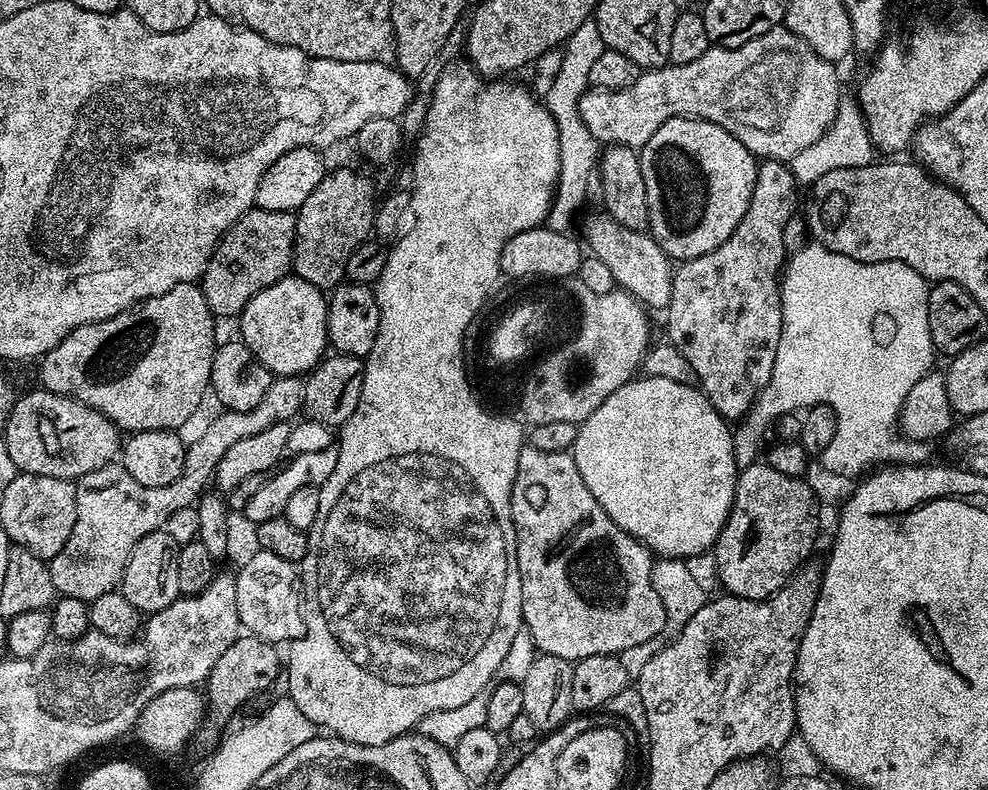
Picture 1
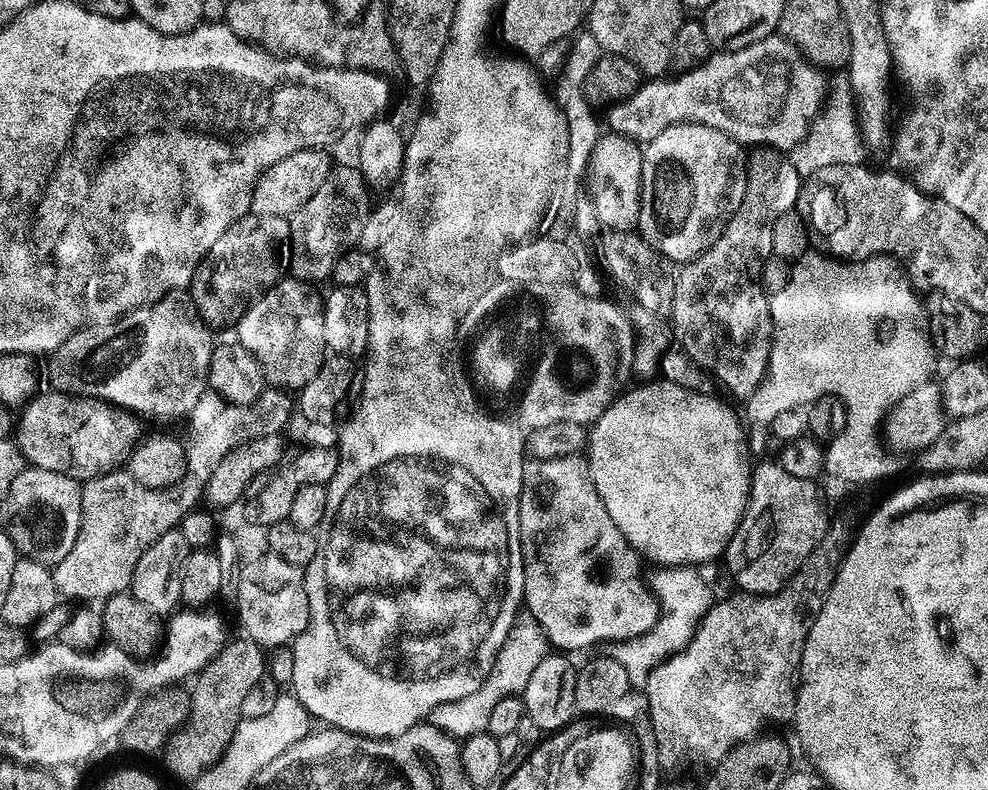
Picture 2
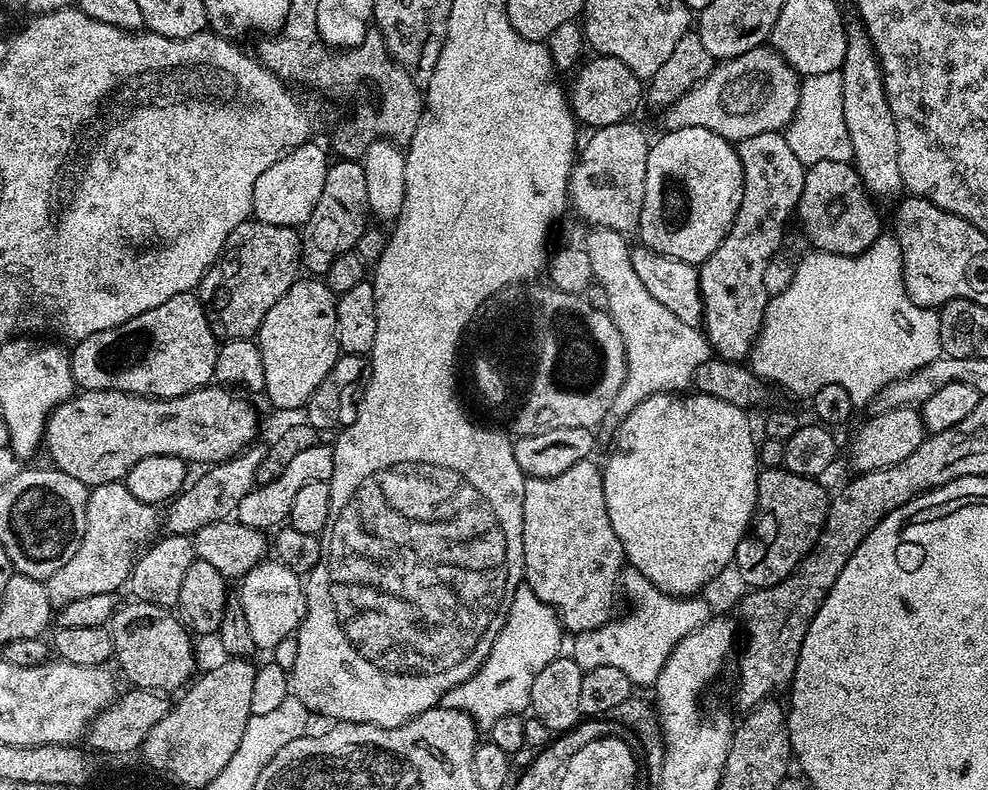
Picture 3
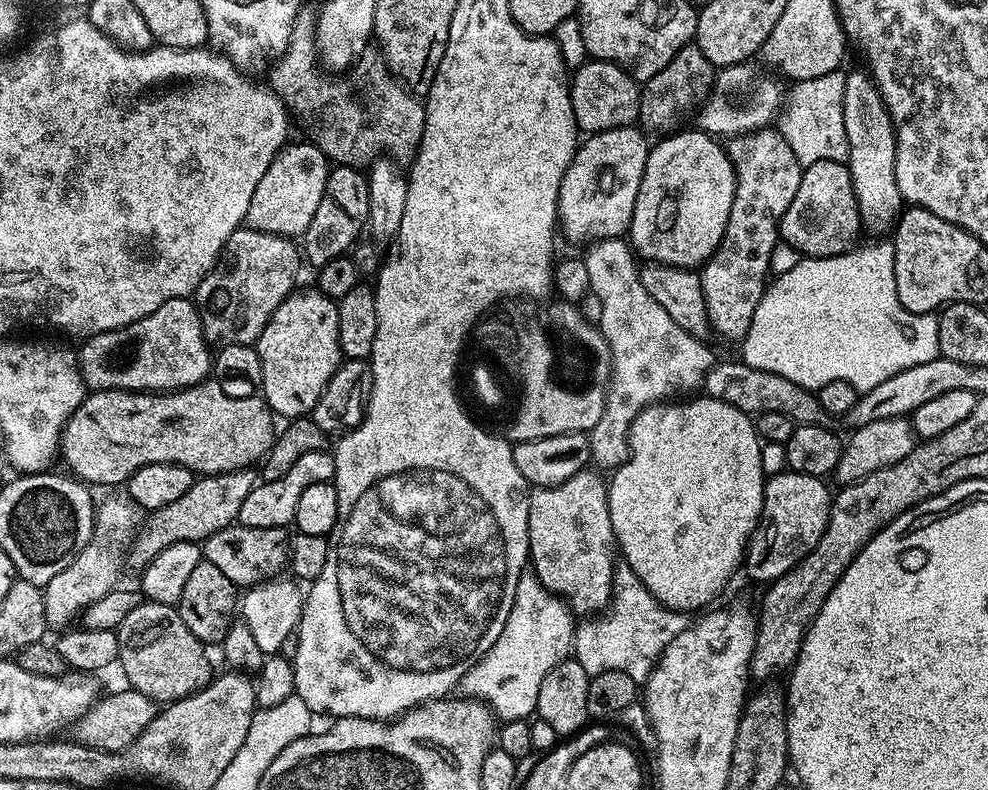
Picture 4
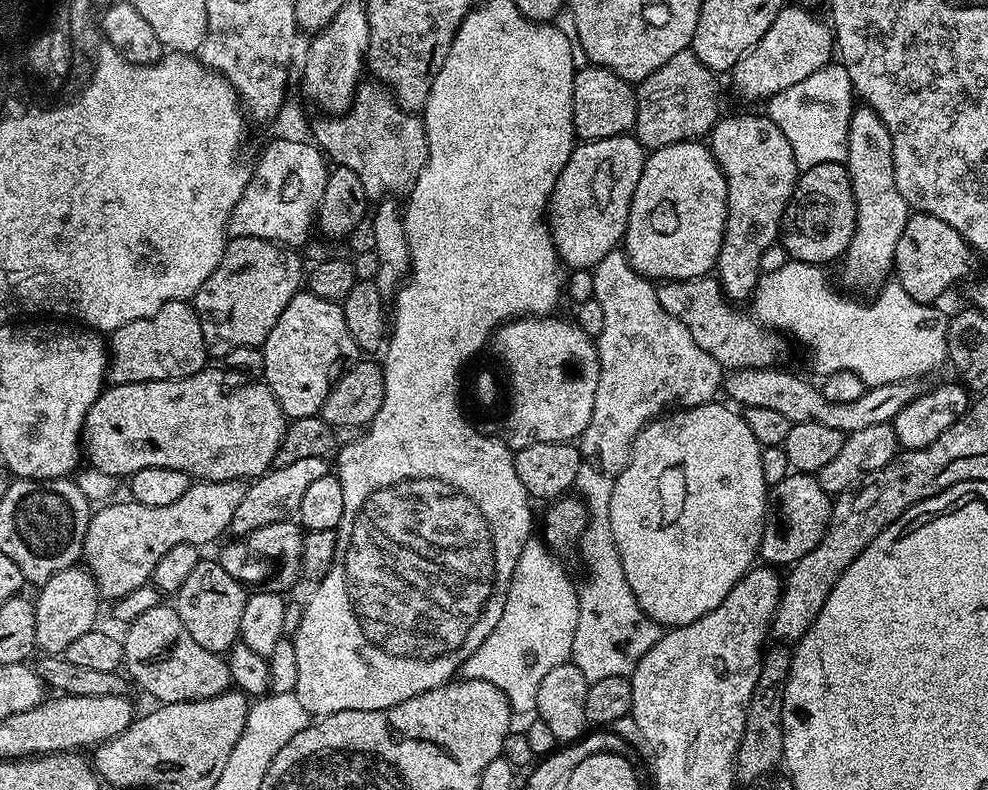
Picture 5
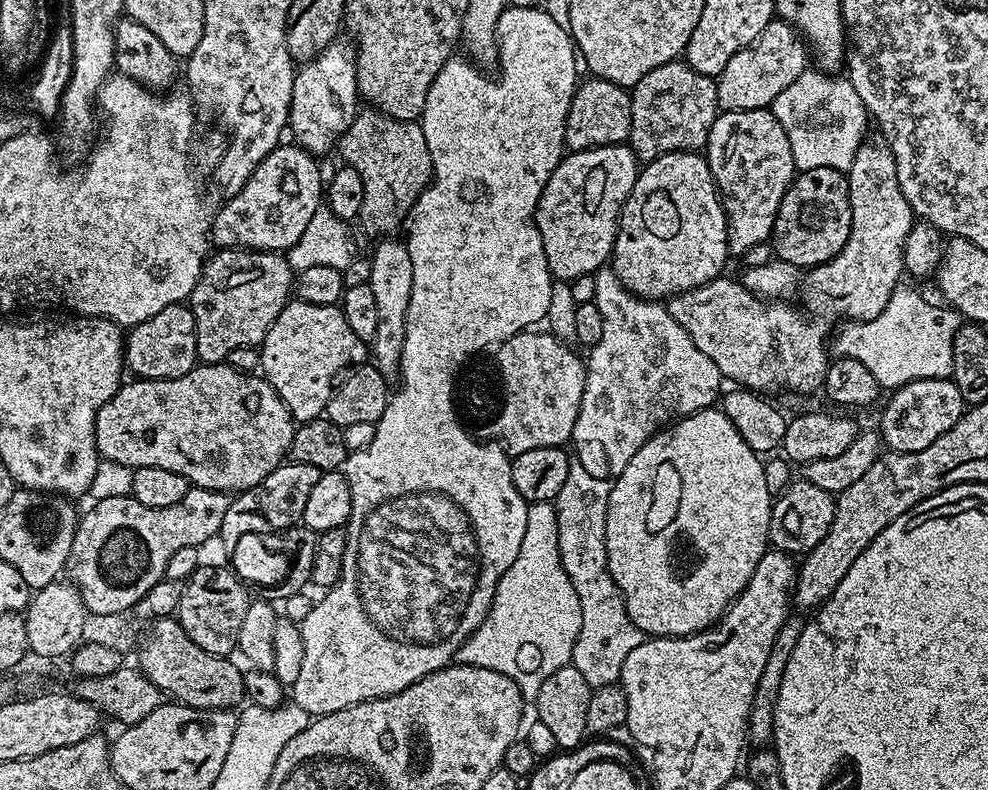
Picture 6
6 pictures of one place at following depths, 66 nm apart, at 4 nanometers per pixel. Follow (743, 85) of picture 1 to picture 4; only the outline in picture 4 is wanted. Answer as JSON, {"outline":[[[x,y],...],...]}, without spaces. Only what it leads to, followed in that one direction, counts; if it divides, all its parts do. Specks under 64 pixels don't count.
{"outline":[[[751,63],[732,64],[719,69],[712,81],[712,91],[699,109],[699,127],[716,138],[731,138],[741,132],[769,127],[777,119],[782,106],[782,88],[775,84],[767,71],[751,68]]]}

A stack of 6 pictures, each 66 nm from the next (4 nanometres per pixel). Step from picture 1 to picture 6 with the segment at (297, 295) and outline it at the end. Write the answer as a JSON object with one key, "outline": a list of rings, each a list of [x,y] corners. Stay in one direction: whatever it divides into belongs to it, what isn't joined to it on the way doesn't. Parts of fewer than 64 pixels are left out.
{"outline":[[[297,299],[278,314],[258,351],[264,379],[280,395],[282,402],[286,402],[296,422],[321,419],[328,411],[338,377],[353,366],[365,363],[370,356],[369,345],[350,330],[339,306],[322,306]]]}

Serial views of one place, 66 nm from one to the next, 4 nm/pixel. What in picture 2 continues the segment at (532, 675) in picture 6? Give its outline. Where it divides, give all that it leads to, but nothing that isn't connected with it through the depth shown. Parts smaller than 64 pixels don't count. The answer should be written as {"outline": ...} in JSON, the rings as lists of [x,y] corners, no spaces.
{"outline":[[[531,618],[517,619],[516,623],[512,625],[506,642],[500,647],[494,666],[482,682],[482,686],[478,686],[478,690],[474,690],[474,694],[466,694],[466,698],[458,698],[449,702],[446,708],[447,711],[452,711],[452,720],[450,717],[444,716],[446,714],[444,708],[436,708],[432,711],[431,723],[445,733],[453,732],[454,735],[460,736],[459,738],[487,732],[490,710],[494,710],[494,706],[498,706],[498,702],[502,702],[506,697],[523,693],[526,682],[530,682],[530,674],[534,674],[534,666],[538,666],[538,662],[542,662],[542,658],[549,655],[549,652],[548,637],[545,636],[540,625]]]}

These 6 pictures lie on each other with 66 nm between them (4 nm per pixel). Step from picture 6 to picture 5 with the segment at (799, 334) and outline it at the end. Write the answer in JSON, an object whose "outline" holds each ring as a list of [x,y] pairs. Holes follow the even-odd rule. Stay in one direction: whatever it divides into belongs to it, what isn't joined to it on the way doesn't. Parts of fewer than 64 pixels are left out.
{"outline":[[[867,106],[853,107],[848,131],[848,177],[856,199],[856,232],[842,257],[844,284],[860,292],[871,293],[889,279],[888,271],[896,260],[896,247],[910,228],[910,209],[894,178],[894,150],[890,130]],[[706,275],[693,280],[665,280],[656,284],[656,293],[658,302],[662,302],[662,310],[678,318],[682,326],[690,330],[694,342],[715,358],[721,369],[770,368],[781,363],[785,337],[771,328],[765,328],[747,311],[739,312],[736,309],[739,307],[724,295],[719,279]]]}

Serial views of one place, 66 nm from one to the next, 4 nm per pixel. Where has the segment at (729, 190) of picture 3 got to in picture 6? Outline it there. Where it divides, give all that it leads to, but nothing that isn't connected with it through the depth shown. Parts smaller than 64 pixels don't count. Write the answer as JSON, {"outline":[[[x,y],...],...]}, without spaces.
{"outline":[[[699,151],[694,152],[667,152],[658,158],[647,161],[637,171],[636,181],[630,190],[630,198],[626,198],[624,209],[620,215],[620,229],[616,231],[616,241],[612,247],[612,255],[610,257],[610,267],[616,272],[624,283],[629,292],[636,296],[641,296],[644,300],[655,300],[657,302],[667,301],[673,296],[682,294],[686,290],[694,290],[703,284],[709,284],[711,280],[717,279],[721,275],[720,272],[724,268],[724,263],[730,260],[728,250],[728,220],[724,216],[724,207],[720,204],[720,193],[716,191],[716,183],[710,174],[710,166],[707,159]]]}

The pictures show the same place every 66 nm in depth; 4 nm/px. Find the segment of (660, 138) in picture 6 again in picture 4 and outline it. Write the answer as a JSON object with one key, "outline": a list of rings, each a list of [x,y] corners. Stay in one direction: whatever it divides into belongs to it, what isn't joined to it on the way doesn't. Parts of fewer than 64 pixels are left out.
{"outline":[[[695,43],[688,44],[682,50],[678,50],[678,54],[674,54],[674,58],[670,58],[670,62],[666,62],[666,66],[658,70],[658,74],[654,74],[654,78],[643,81],[640,89],[639,123],[649,133],[675,133],[683,125],[680,123],[692,111],[693,115],[698,106],[703,105],[707,100],[708,93],[712,91],[713,79],[714,65],[706,58],[706,54],[702,54],[702,50],[696,47]]]}

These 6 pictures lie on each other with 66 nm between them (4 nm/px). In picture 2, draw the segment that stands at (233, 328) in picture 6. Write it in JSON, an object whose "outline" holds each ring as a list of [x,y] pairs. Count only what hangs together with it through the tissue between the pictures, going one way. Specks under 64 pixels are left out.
{"outline":[[[249,214],[233,220],[226,234],[222,234],[208,251],[206,269],[209,276],[201,275],[190,288],[204,323],[213,330],[231,329],[239,324],[254,301],[281,280],[280,264],[291,265],[293,247],[292,226],[287,216]]]}

